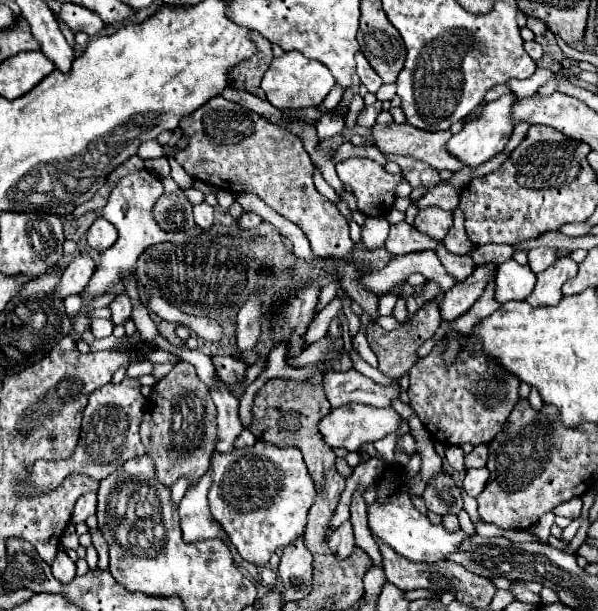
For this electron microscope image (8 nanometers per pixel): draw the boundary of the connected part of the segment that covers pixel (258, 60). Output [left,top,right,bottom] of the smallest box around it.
[230,31,274,99]

